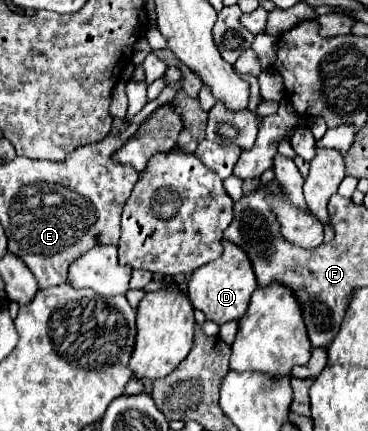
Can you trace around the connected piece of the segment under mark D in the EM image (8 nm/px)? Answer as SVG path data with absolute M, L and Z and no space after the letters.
M223 240L223 254L215 262L209 262L197 268L187 280L187 296L193 308L205 312L207 320L213 320L217 324L239 320L247 312L251 294L255 292L255 288L257 288L257 282L247 254L229 240Z

